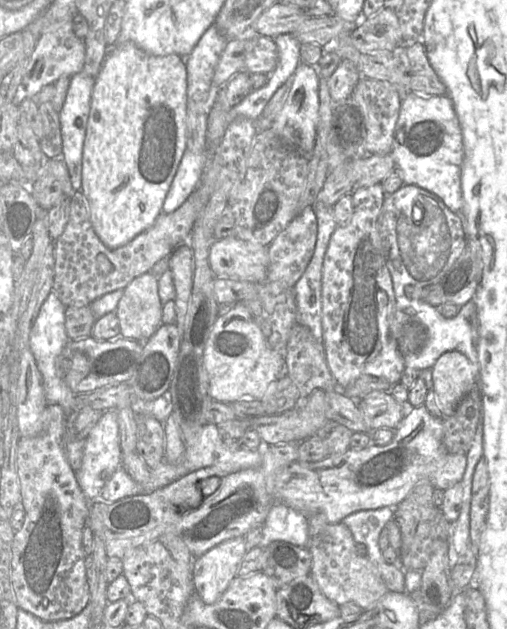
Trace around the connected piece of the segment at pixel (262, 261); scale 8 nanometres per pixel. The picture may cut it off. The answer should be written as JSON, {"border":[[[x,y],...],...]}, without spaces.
{"border":[[[226,237],[214,240],[208,262],[215,277],[263,282],[267,276],[267,246]]]}

